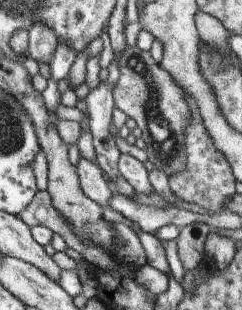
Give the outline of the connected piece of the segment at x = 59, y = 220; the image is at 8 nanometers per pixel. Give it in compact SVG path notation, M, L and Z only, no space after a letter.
M37 191L33 200L18 217L29 227L44 226L63 237L65 244L81 254L82 239L74 234L72 224L54 207L47 191Z

